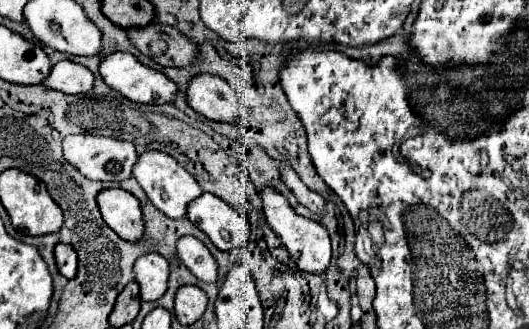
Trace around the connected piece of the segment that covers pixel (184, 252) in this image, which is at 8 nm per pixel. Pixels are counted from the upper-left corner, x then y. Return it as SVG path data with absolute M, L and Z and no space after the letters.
M184 236L178 242L178 256L188 270L202 282L218 282L218 262L210 250L194 236Z

